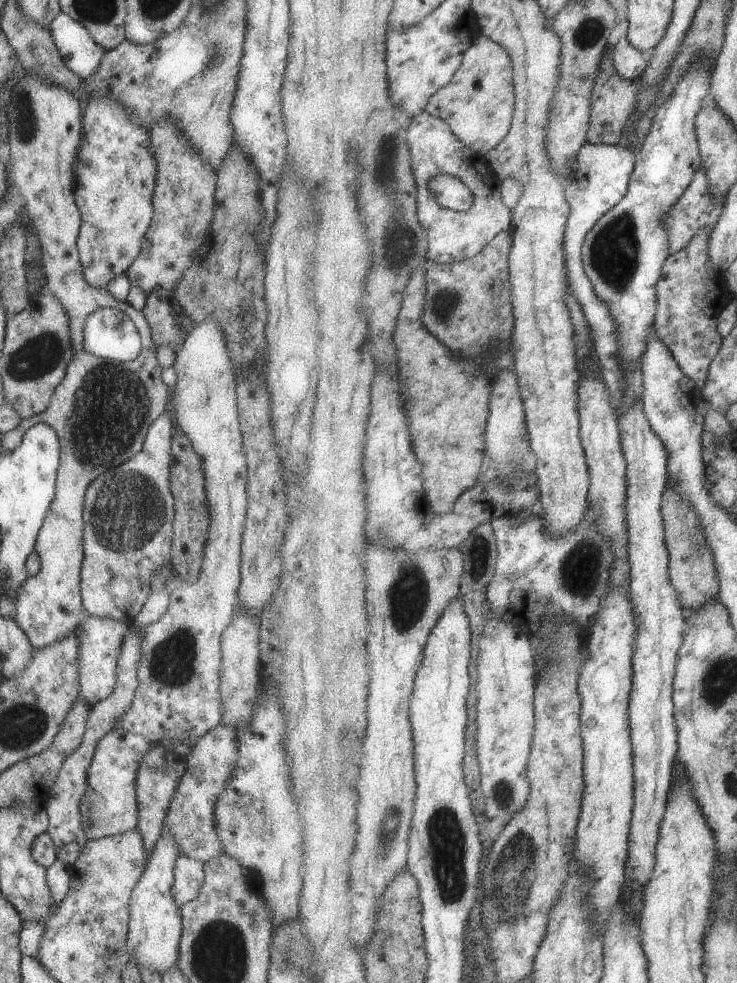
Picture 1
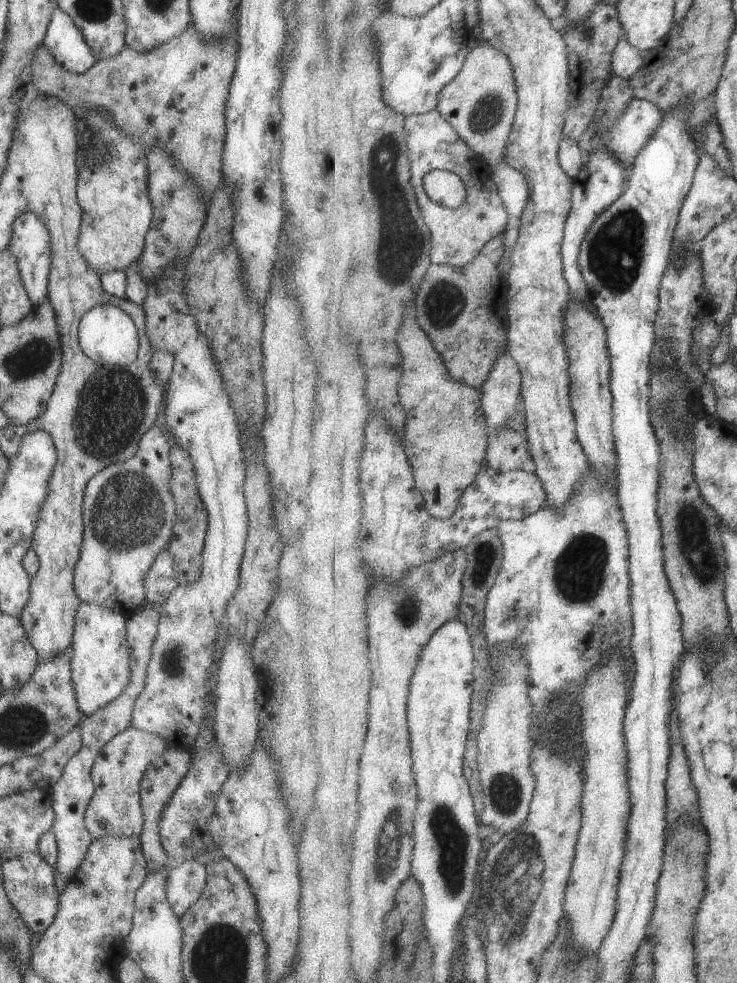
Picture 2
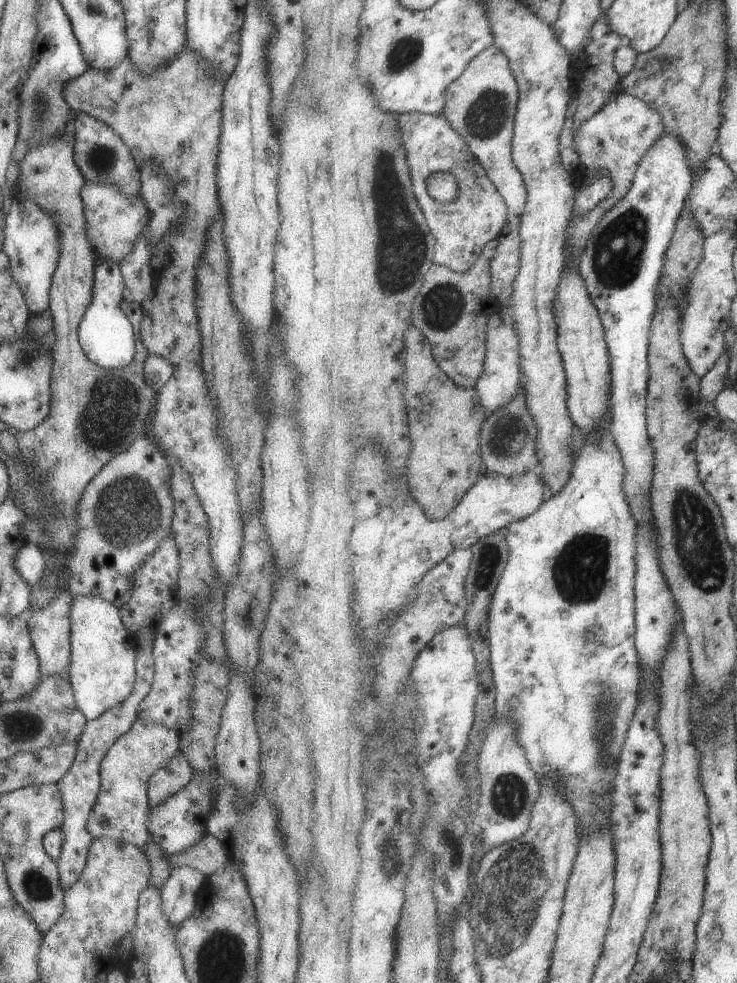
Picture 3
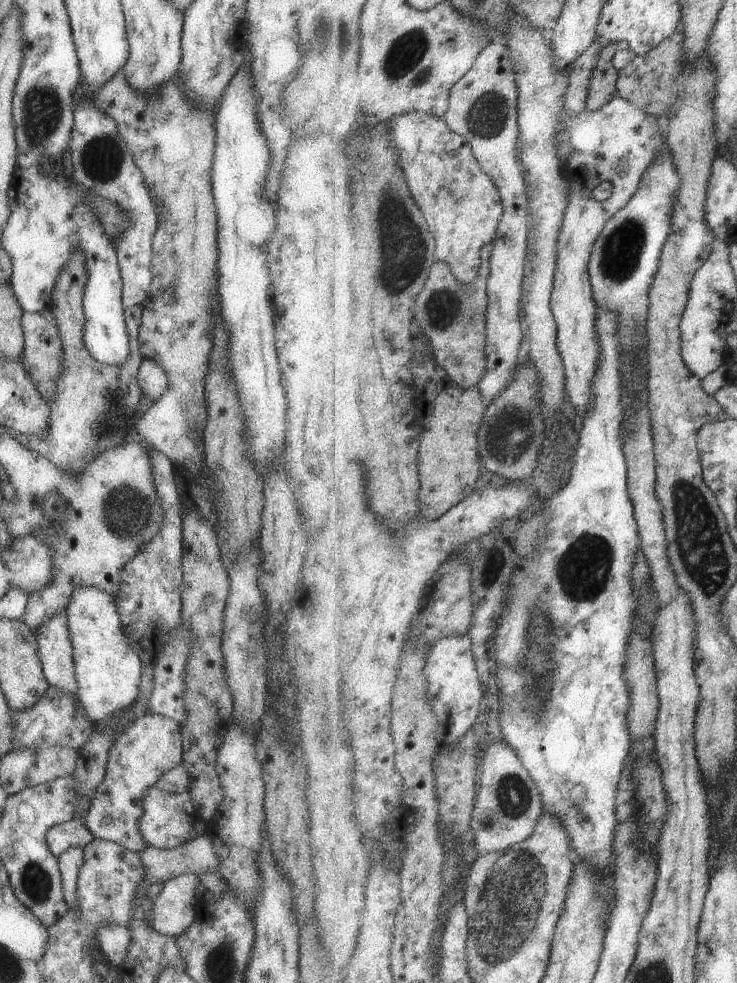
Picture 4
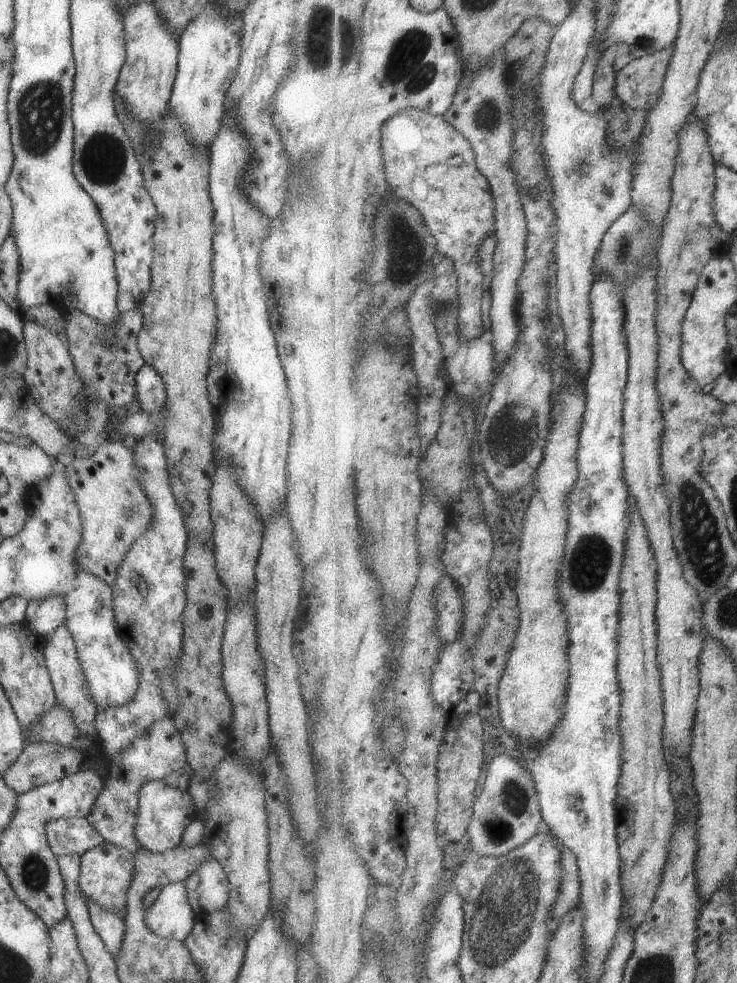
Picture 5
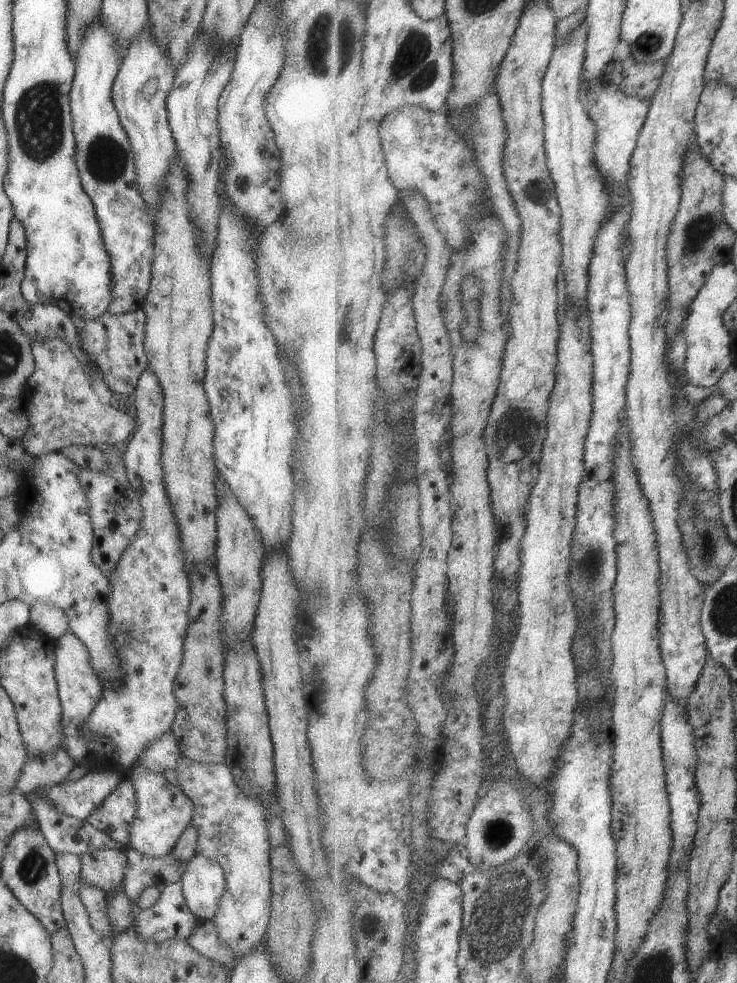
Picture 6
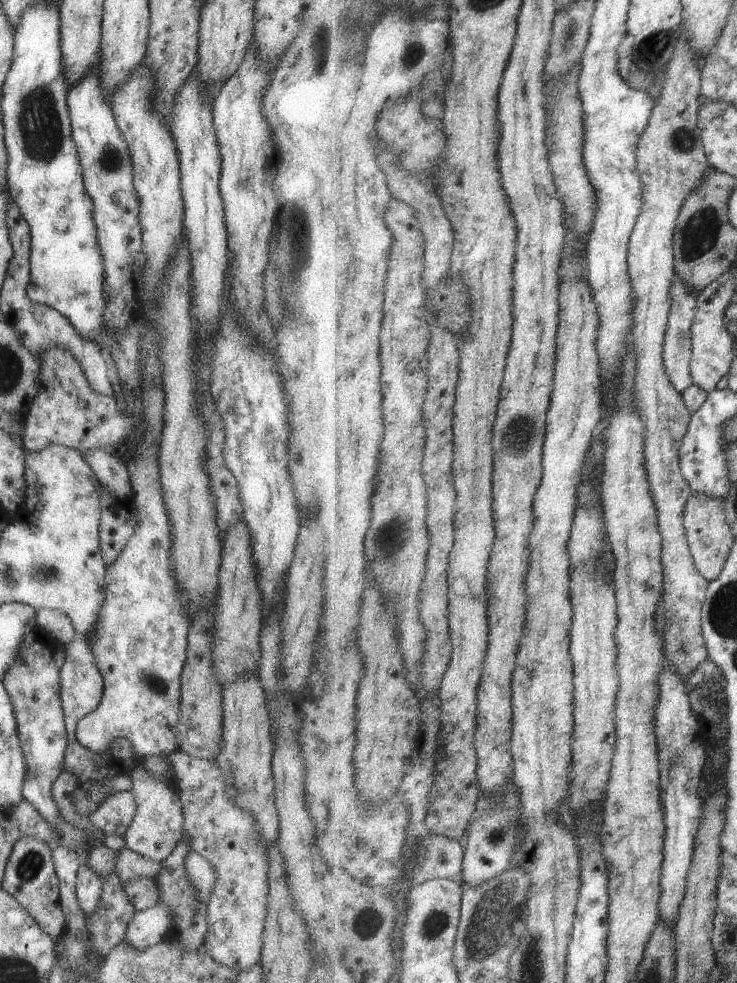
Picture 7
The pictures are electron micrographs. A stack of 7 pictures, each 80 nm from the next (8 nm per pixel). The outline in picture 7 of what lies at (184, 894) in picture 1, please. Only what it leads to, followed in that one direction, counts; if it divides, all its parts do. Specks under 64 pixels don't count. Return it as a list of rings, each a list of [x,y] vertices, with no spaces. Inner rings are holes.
[[[165,905],[134,911],[130,918],[124,937],[130,947],[143,950],[164,940],[169,925],[172,925],[173,914]]]

